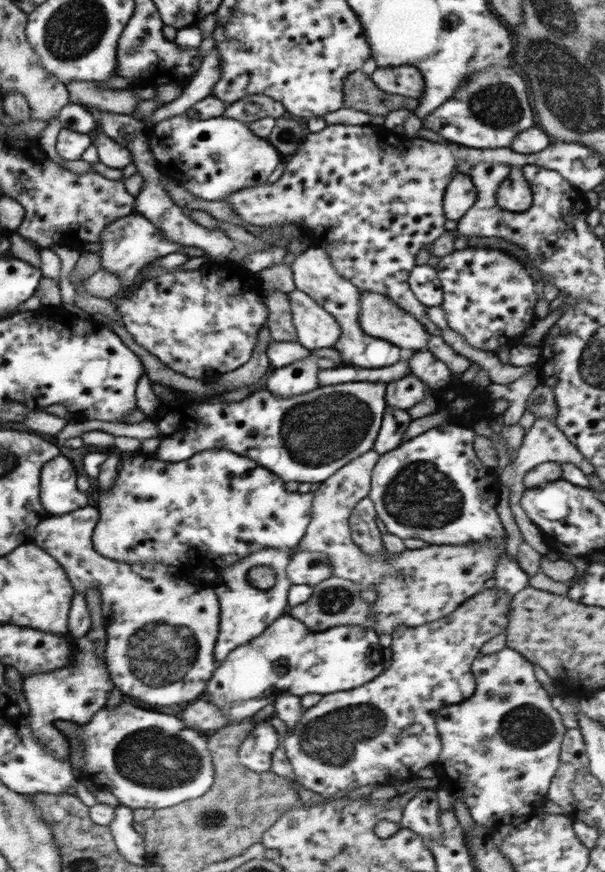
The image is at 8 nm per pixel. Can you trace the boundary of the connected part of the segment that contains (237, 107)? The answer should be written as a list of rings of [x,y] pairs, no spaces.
[[[248,95],[244,99],[227,105],[224,117],[230,117],[243,123],[270,117],[278,119],[286,114],[286,109],[277,100],[266,95]]]

